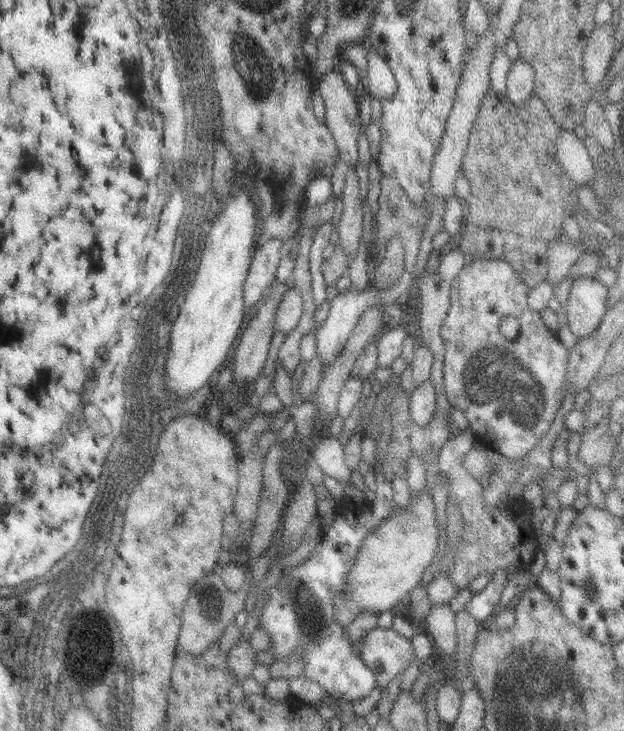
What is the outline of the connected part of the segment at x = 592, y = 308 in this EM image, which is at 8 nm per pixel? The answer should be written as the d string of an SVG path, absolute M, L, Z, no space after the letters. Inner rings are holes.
M579 277L571 284L567 303L562 309L567 315L565 326L573 333L576 340L589 337L597 329L603 314L607 311L607 294L608 287L602 286L594 278Z

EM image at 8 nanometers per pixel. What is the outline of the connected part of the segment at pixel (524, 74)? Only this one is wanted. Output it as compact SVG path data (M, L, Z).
M518 57L511 61L511 66L505 79L506 99L515 107L525 103L525 100L533 94L533 82L533 67L527 60Z

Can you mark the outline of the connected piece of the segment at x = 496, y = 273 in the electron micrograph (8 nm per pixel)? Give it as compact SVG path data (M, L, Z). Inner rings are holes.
M473 259L449 284L450 306L440 327L444 347L443 392L448 404L463 413L469 432L480 444L509 460L521 458L535 448L553 423L565 386L568 350L560 344L556 332L549 331L541 323L540 315L526 306L528 290L504 261ZM510 316L520 325L519 333L512 341L499 333L500 321Z

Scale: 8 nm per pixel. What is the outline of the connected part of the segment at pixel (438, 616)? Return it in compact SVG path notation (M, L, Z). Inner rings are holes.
M433 605L425 617L426 635L432 645L448 656L456 652L456 630L454 625L454 612L445 605Z

